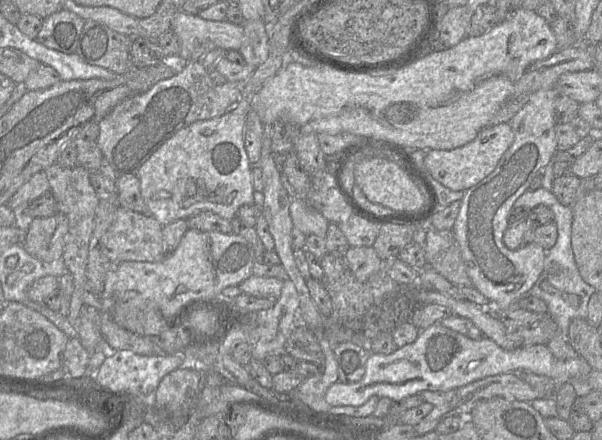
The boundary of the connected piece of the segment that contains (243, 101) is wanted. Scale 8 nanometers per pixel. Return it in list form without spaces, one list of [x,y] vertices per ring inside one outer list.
[[[241,97],[225,114],[199,120],[178,130],[140,167],[138,179],[146,213],[162,226],[210,211],[232,220],[242,205],[254,204],[251,164],[244,146],[248,97]]]

